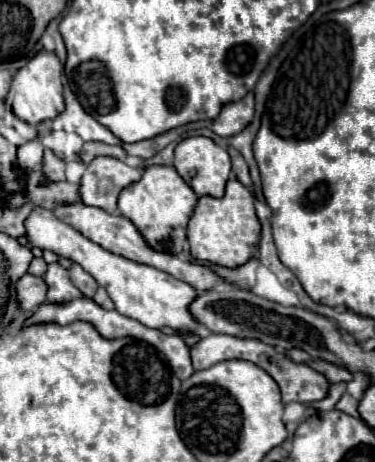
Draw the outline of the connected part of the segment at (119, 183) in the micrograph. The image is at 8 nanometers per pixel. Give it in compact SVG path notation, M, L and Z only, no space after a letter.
M94 157L80 181L80 199L110 215L118 213L118 193L142 177L140 169L128 167L114 157Z

